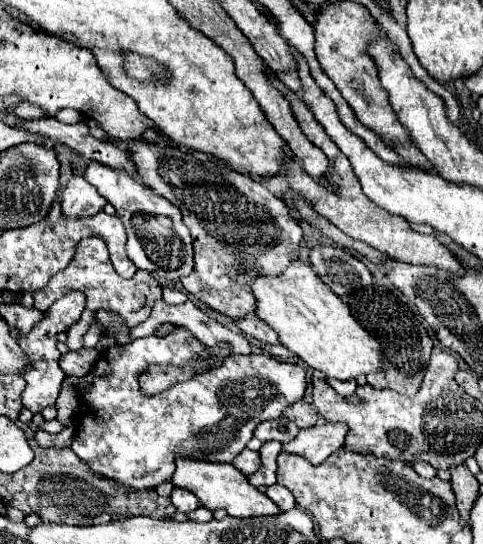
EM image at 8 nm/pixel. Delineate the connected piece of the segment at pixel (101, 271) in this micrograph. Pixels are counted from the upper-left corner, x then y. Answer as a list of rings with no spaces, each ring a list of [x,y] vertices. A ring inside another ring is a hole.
[[[83,238],[77,244],[77,252],[75,252],[73,260],[69,262],[69,266],[63,268],[61,272],[57,272],[57,276],[53,276],[53,280],[49,280],[49,284],[45,288],[41,288],[41,290],[37,290],[33,294],[33,300],[35,300],[33,306],[37,310],[45,312],[57,298],[61,298],[61,294],[65,294],[71,288],[83,292],[87,296],[87,304],[85,304],[85,310],[81,314],[81,320],[69,330],[69,340],[67,340],[69,350],[81,350],[83,348],[83,342],[81,342],[83,334],[91,326],[97,326],[103,336],[117,336],[125,328],[135,328],[137,324],[141,324],[141,322],[147,320],[153,304],[161,298],[161,286],[159,286],[159,282],[149,272],[137,270],[131,280],[121,278],[113,270],[109,254],[107,254],[107,244],[101,238]],[[99,310],[109,310],[109,312],[121,316],[123,324],[113,324],[113,326],[99,324],[99,320],[97,320],[97,312]]]

